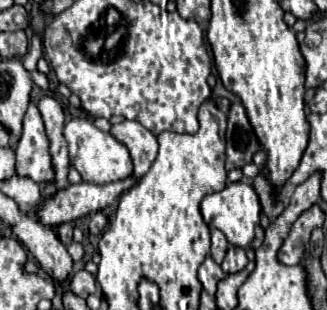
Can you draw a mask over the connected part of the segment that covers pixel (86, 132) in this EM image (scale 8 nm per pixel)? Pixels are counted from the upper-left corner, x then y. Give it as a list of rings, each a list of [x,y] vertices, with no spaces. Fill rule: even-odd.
[[[72,117],[64,127],[64,137],[70,149],[70,163],[78,169],[78,173],[82,175],[82,181],[94,183],[94,185],[106,185],[106,183],[120,181],[132,175],[134,167],[132,167],[128,149],[116,137],[112,137],[112,133],[100,131],[88,119]]]

